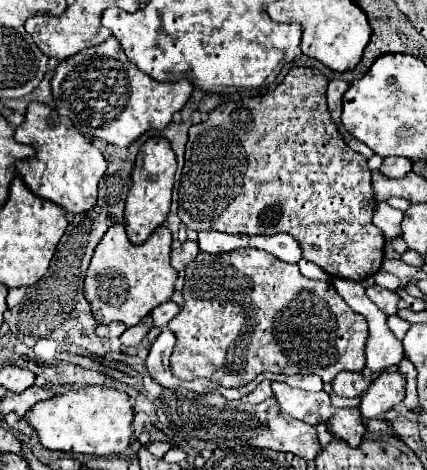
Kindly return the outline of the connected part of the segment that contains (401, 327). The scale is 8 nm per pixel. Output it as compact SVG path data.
M390 316L388 318L388 328L396 334L396 338L404 338L404 334L408 332L408 328L410 328L410 324L408 322L404 322L400 316Z

